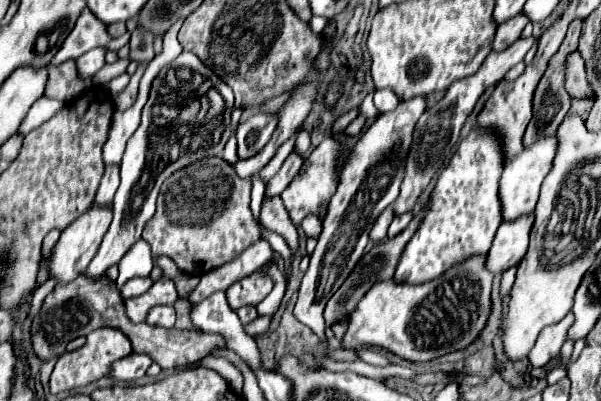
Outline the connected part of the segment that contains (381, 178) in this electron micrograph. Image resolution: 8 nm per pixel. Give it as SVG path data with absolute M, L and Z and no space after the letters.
M412 97L408 101L400 101L394 111L382 113L356 143L348 159L348 165L340 175L338 189L330 201L328 215L324 219L324 231L310 257L310 267L302 279L298 301L294 307L294 317L300 323L308 325L318 335L328 356L335 361L355 361L358 357L354 351L338 351L330 347L327 337L324 337L326 325L322 311L328 299L352 273L356 261L360 261L364 247L368 245L368 229L372 229L376 217L398 197L400 177L404 173L404 159L412 143L412 129L414 123L424 113L424 109L426 109L424 97Z

